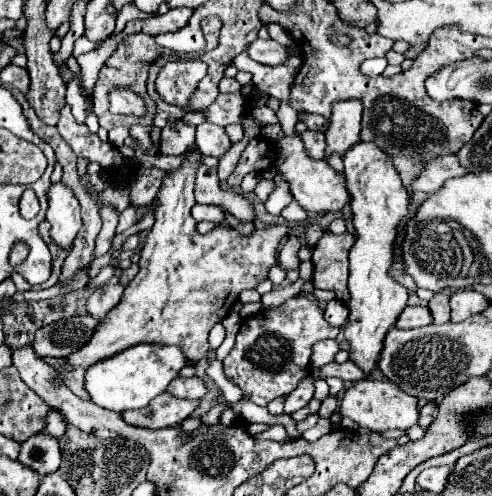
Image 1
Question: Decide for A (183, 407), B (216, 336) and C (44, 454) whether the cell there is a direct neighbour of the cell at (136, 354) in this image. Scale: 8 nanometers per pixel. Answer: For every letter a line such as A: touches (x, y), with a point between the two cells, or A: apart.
A: touches (143, 406)
B: apart
C: apart

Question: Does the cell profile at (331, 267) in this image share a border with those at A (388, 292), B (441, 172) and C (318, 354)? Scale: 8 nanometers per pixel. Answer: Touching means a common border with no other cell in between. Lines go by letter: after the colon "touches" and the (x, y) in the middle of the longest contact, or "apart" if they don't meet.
A: touches (348, 270)
B: apart
C: apart

